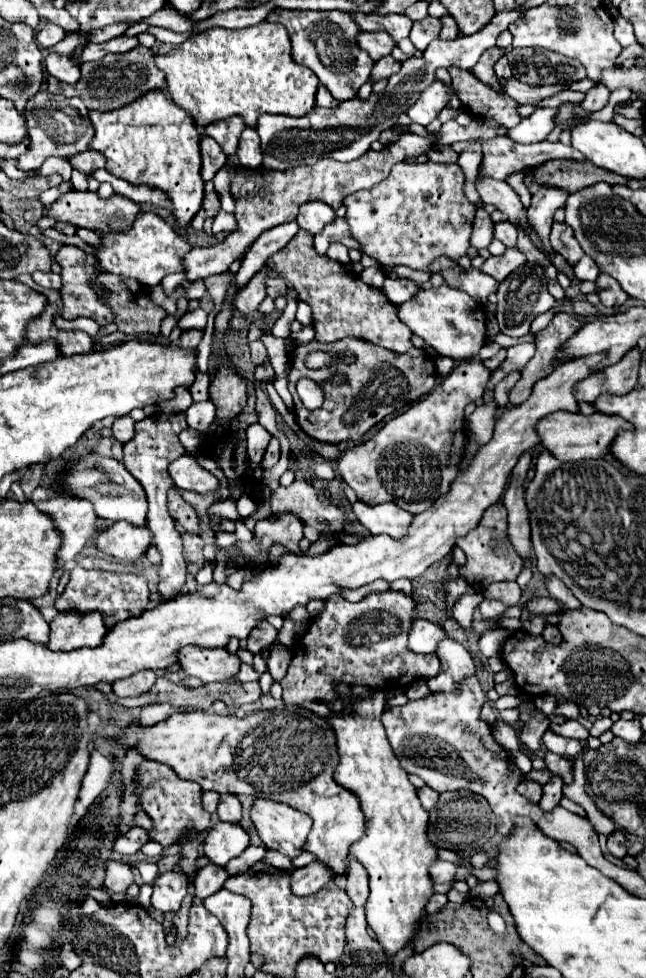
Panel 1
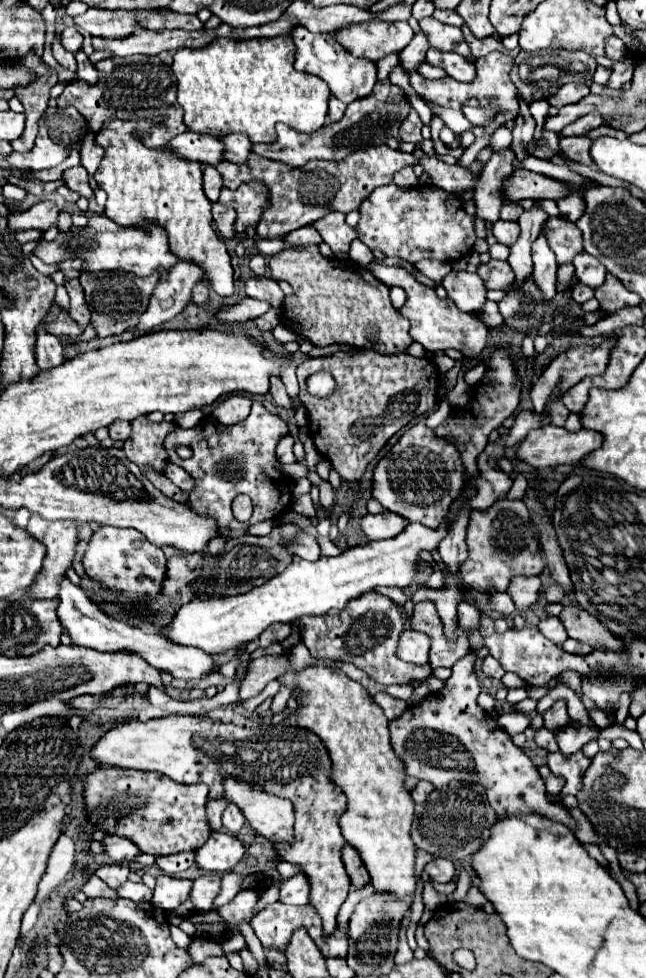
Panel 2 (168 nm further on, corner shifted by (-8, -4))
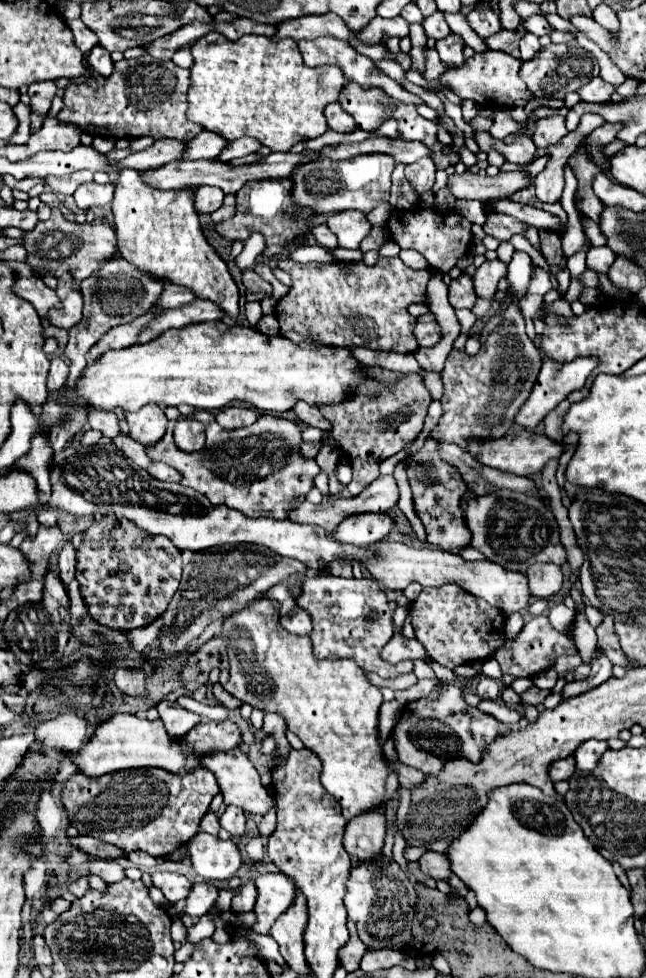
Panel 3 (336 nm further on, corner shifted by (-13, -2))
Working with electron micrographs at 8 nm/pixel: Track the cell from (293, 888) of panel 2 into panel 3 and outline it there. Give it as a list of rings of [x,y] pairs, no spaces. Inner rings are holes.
[[[281,871],[275,873],[265,873],[255,879],[257,885],[257,903],[255,903],[255,915],[257,915],[257,925],[253,927],[255,933],[269,935],[271,925],[275,919],[293,905],[295,897],[295,883],[289,881],[287,875],[281,875]]]

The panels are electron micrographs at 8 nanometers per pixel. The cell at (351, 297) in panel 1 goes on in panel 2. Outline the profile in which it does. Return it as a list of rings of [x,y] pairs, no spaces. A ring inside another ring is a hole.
[[[302,245],[272,255],[268,267],[274,279],[288,281],[296,291],[280,309],[282,323],[298,335],[308,337],[316,347],[348,343],[384,355],[398,355],[406,353],[412,345],[412,337],[408,335],[410,323],[394,309],[388,297],[388,285],[352,259],[328,259],[318,251],[318,245]]]

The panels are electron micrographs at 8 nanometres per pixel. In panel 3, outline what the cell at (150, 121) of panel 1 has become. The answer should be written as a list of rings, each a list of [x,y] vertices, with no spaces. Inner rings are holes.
[[[119,171],[115,185],[113,215],[119,255],[141,273],[183,285],[197,297],[217,303],[225,315],[235,319],[239,313],[239,291],[227,263],[219,259],[201,233],[199,215],[193,207],[193,193],[187,187],[177,191],[157,191],[143,183],[141,175],[141,171]]]

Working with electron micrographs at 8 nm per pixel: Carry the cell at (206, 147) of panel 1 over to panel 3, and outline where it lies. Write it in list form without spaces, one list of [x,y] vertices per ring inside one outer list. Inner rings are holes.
[[[201,185],[197,189],[195,195],[195,209],[205,215],[205,213],[213,213],[221,207],[225,193],[221,191],[221,187],[211,187],[211,185]]]

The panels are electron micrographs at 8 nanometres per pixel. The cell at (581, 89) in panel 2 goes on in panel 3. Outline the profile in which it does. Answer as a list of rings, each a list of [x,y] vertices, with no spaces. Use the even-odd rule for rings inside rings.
[[[593,77],[587,85],[579,89],[579,95],[583,97],[583,101],[589,101],[589,103],[605,103],[611,99],[613,93],[615,93],[615,85],[605,83],[601,77]]]

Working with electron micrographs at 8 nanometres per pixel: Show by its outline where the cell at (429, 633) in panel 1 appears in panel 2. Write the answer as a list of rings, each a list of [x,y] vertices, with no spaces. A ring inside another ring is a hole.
[[[406,629],[400,635],[400,645],[398,645],[398,657],[410,663],[428,663],[428,653],[430,653],[430,637],[426,633]]]

